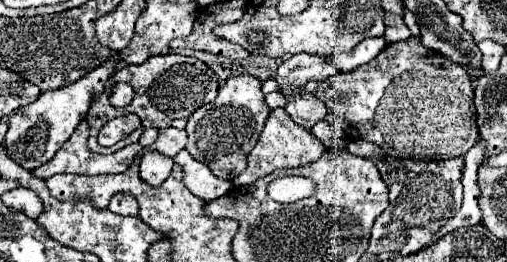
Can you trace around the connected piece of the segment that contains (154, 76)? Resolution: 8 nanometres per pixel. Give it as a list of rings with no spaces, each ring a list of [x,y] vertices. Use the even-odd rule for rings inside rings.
[[[170,53],[170,55],[158,55],[158,57],[150,57],[148,61],[144,61],[142,65],[126,65],[122,69],[118,69],[110,79],[108,79],[108,87],[104,89],[104,93],[100,93],[90,109],[88,109],[88,115],[86,115],[86,121],[90,125],[90,139],[88,139],[88,147],[92,153],[98,153],[98,155],[110,155],[110,153],[116,153],[118,149],[130,145],[130,143],[136,143],[140,139],[142,133],[130,133],[124,141],[112,145],[112,147],[102,147],[98,141],[96,141],[96,135],[98,131],[102,129],[102,125],[114,117],[120,117],[120,115],[128,115],[128,113],[136,113],[142,121],[142,129],[146,127],[156,127],[156,129],[164,129],[164,127],[170,127],[174,119],[188,119],[198,107],[206,105],[206,103],[212,103],[216,99],[216,91],[218,91],[218,77],[216,73],[202,61],[194,59],[194,57],[184,57],[184,55],[176,55],[176,53]],[[116,83],[130,83],[134,87],[134,99],[130,105],[126,107],[114,107],[110,103],[110,93],[112,93],[112,87]]]

